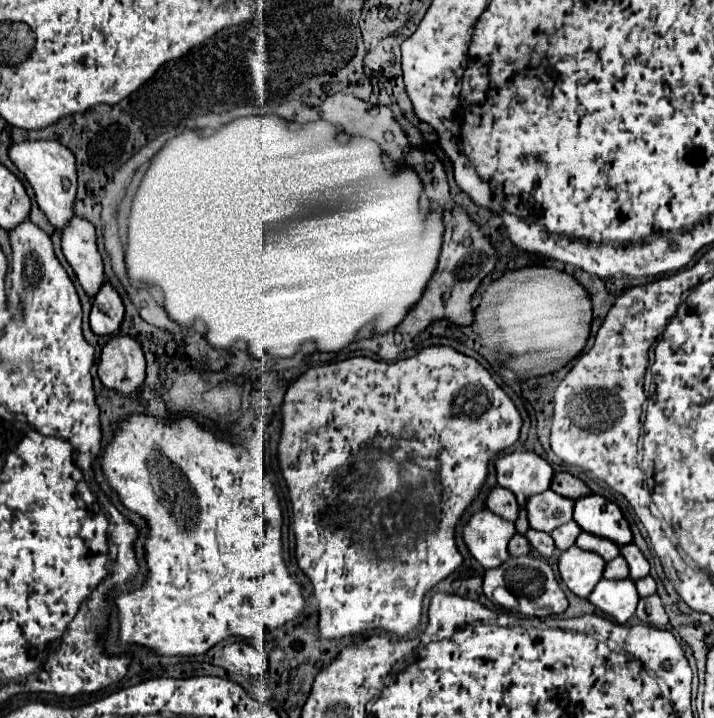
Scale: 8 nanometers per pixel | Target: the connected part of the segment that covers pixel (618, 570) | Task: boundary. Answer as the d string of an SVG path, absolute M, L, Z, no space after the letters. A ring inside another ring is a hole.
M617 556L615 560L607 562L605 572L603 572L603 578L609 578L609 580L623 580L623 578L629 578L629 568L627 568L625 558L623 558L623 556Z

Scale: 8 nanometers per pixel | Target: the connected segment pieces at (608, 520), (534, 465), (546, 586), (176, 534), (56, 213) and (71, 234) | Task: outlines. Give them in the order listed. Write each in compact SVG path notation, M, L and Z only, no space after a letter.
M591 494L577 500L573 518L581 526L581 530L593 536L613 540L619 546L633 542L633 534L623 512L615 502L609 502L603 496Z
M511 452L495 462L499 486L511 490L521 508L529 496L549 490L553 480L553 468L535 452Z
M519 556L519 558L509 558L501 568L493 568L485 572L485 580L483 580L483 592L489 600L493 600L493 590L497 586L507 588L517 600L519 600L519 608L517 612L525 614L525 616L537 616L537 618L545 618L545 616L557 616L563 614L567 610L567 596L561 590L551 566L547 564L547 560L543 558L533 558L533 556Z
M139 414L131 416L121 424L121 428L115 432L115 438L107 444L107 450L103 454L103 470L105 478L109 480L111 488L117 490L121 502L147 518L151 526L149 540L145 544L145 554L147 554L147 566L149 566L149 578L143 588L137 590L121 590L119 596L115 598L119 606L119 622L121 622L121 642L123 644L141 644L151 650L155 650L161 656L189 656L189 654L203 654L207 652L213 644L219 640L225 640L227 636L243 636L243 638L255 638L263 630L273 630L287 620L295 620L301 616L305 602L301 596L299 584L289 576L285 562L283 562L283 550L281 550L281 506L275 496L275 490L271 482L265 478L263 470L263 460L253 458L249 452L245 452L241 446L233 446L229 442L221 442L215 434L203 430L193 418L183 416L181 420L175 420L173 424L165 424L163 420Z
M23 142L11 146L9 156L15 162L15 166L25 174L27 182L33 186L37 204L49 218L51 226L61 232L65 224L75 216L73 206L77 196L77 174L73 154L59 142Z
M75 216L61 232L61 238L67 262L77 274L85 294L93 300L93 296L101 290L101 284L105 284L103 260L95 244L95 228L87 220Z

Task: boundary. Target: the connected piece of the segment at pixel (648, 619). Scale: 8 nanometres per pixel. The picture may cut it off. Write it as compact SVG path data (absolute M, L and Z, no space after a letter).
M657 594L641 598L635 614L645 624L653 624L653 626L659 626L659 628L669 624L669 618L667 618L667 614L663 610L663 604L661 604L661 600L659 600Z

